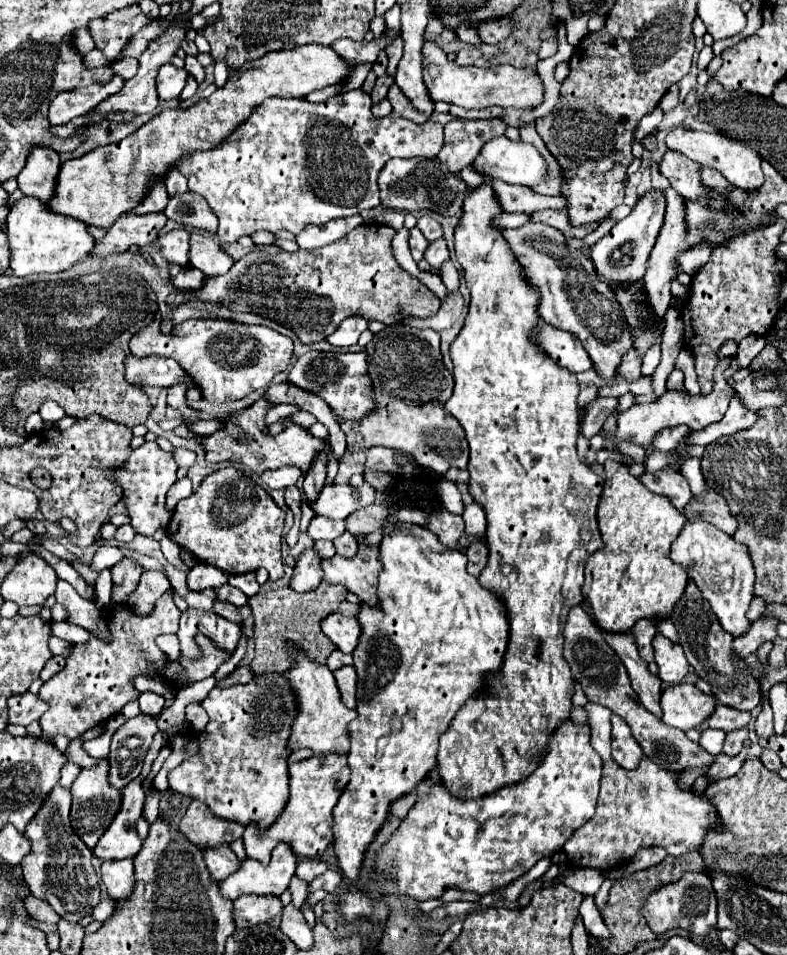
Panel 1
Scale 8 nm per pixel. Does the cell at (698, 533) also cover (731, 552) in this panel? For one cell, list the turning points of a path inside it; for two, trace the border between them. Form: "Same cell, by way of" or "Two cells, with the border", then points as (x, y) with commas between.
Same cell, by way of (715, 545)

